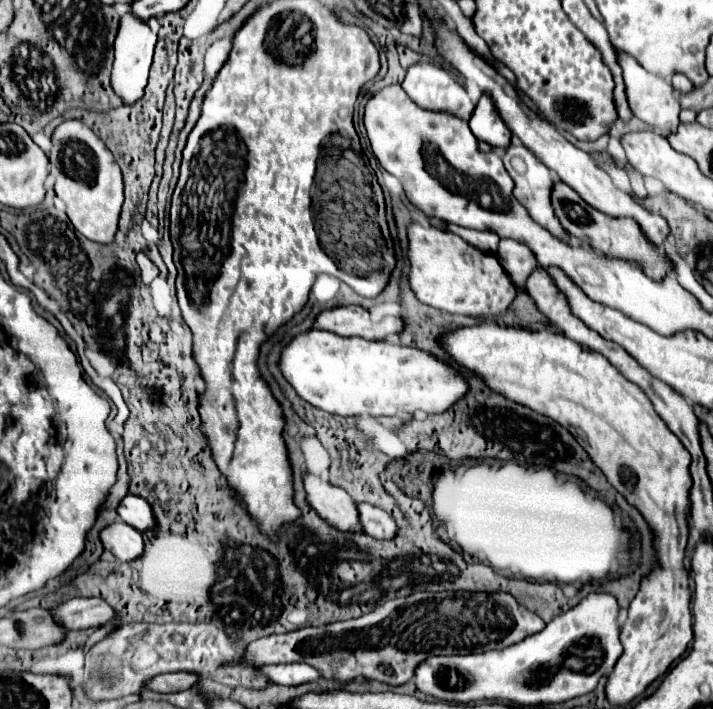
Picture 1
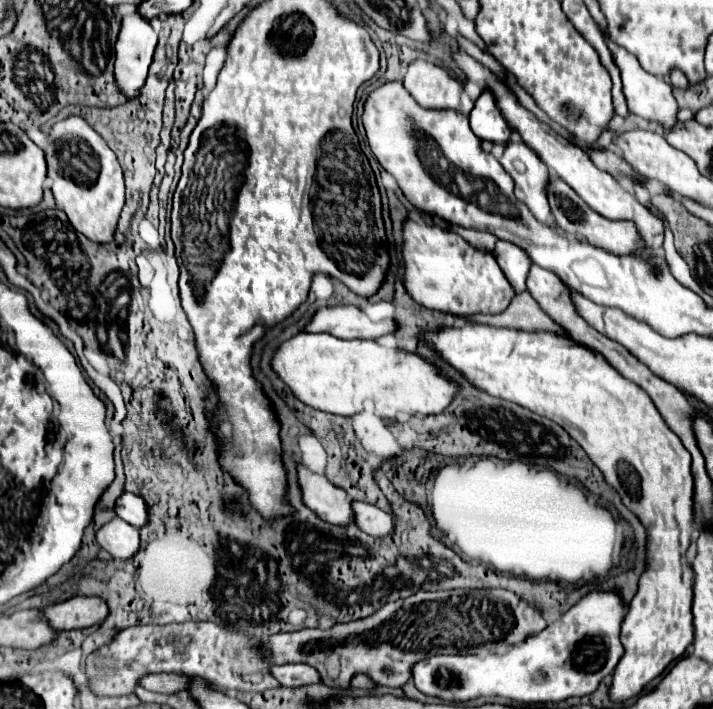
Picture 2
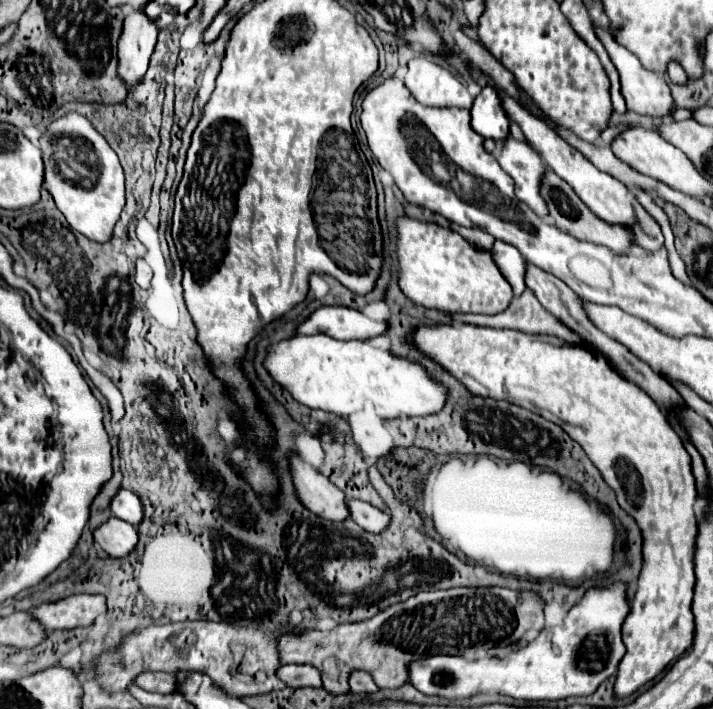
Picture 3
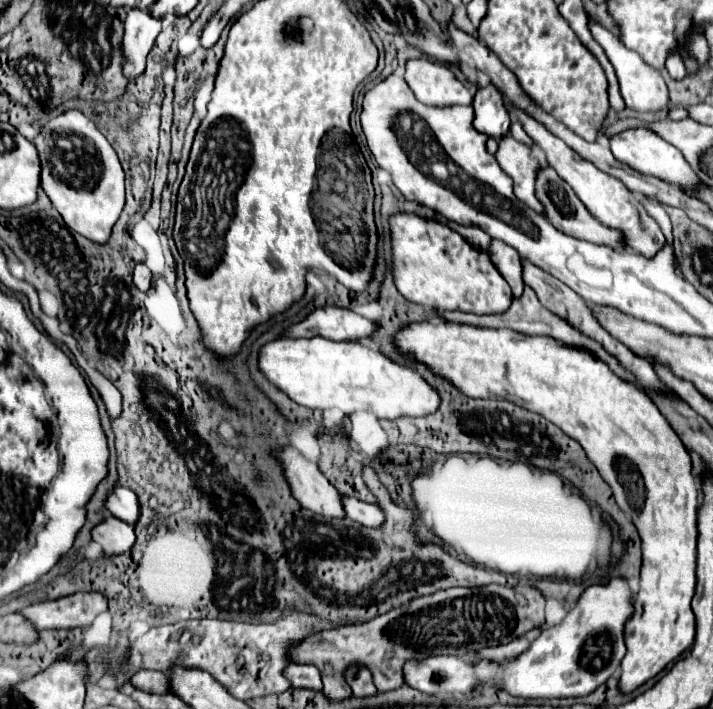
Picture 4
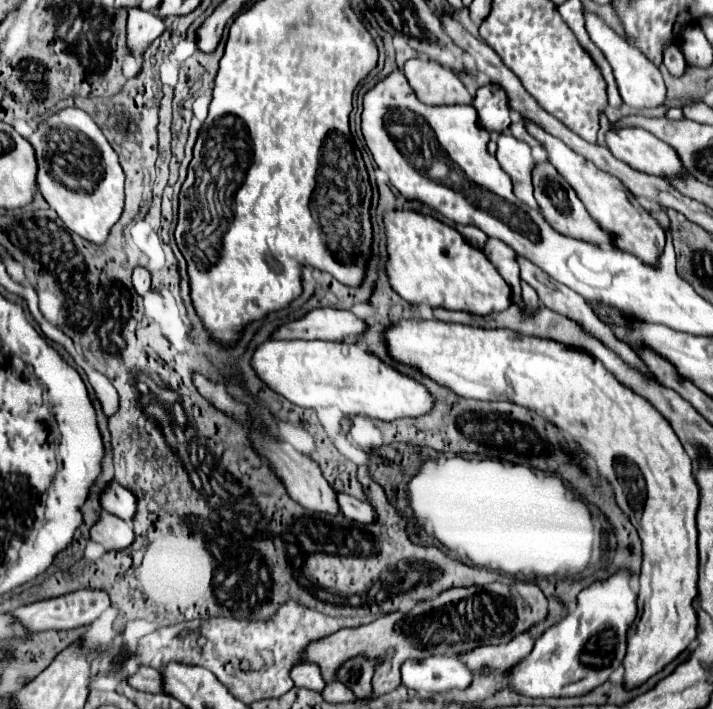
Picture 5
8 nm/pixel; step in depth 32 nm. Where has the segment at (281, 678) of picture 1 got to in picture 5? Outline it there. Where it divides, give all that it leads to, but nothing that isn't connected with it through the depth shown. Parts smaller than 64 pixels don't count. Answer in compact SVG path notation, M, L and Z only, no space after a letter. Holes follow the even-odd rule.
M300 662L292 670L292 680L294 680L296 686L310 688L310 690L316 690L316 692L322 692L324 684L326 684L326 680L322 678L320 668L318 668L316 662Z

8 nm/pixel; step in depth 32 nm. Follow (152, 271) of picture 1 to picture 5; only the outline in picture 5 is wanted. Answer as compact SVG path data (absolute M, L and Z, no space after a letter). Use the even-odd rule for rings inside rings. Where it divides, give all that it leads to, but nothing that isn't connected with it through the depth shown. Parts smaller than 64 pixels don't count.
M136 268L132 274L132 286L136 288L136 294L144 296L150 290L150 272L146 268Z

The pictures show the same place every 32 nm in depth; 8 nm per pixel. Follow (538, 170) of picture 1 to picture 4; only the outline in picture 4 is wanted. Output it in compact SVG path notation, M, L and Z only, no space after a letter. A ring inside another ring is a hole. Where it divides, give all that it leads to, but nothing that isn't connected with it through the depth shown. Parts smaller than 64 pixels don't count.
M510 134L502 136L498 140L496 160L498 160L500 168L514 180L514 194L518 196L518 200L528 204L532 210L542 212L540 202L534 196L536 168L540 168L540 164L532 156L530 148L522 142L514 140Z

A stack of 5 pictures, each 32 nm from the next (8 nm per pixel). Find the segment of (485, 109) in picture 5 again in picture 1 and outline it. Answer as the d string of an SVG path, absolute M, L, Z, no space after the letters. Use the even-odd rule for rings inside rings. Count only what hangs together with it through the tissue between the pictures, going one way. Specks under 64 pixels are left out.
M482 94L482 98L478 100L470 118L470 130L478 140L484 140L490 146L498 148L506 148L512 136L488 94Z

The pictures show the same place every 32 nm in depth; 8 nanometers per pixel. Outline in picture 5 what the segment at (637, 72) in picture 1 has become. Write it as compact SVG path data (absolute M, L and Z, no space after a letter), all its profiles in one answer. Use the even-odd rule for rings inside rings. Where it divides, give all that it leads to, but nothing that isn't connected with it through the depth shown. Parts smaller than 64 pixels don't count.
M584 10L584 20L586 20L584 24L586 24L590 40L602 50L604 58L608 60L608 64L614 70L614 78L616 78L616 84L618 84L624 104L628 104L632 108L640 108L640 110L662 106L666 100L666 86L664 86L660 70L636 46L628 44L628 40L624 36L616 34L608 24L604 24L594 12Z

